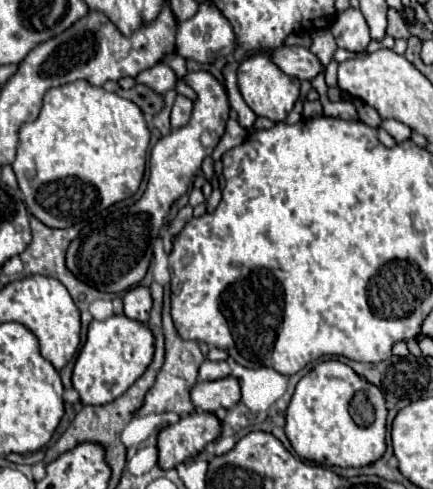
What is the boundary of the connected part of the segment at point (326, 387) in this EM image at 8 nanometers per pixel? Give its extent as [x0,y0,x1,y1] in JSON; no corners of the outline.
[286,360,386,468]

